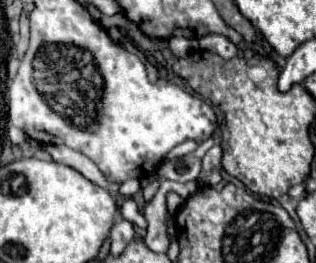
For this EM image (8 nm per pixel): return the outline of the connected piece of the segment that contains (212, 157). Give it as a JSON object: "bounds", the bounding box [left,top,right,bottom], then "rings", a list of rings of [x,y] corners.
{"bounds":[202,144,222,172],"rings":[[[216,144],[216,146],[212,146],[212,148],[206,152],[206,156],[204,156],[204,160],[202,160],[202,170],[204,170],[204,172],[212,172],[214,168],[220,166],[220,160],[222,160],[222,146]]]}

